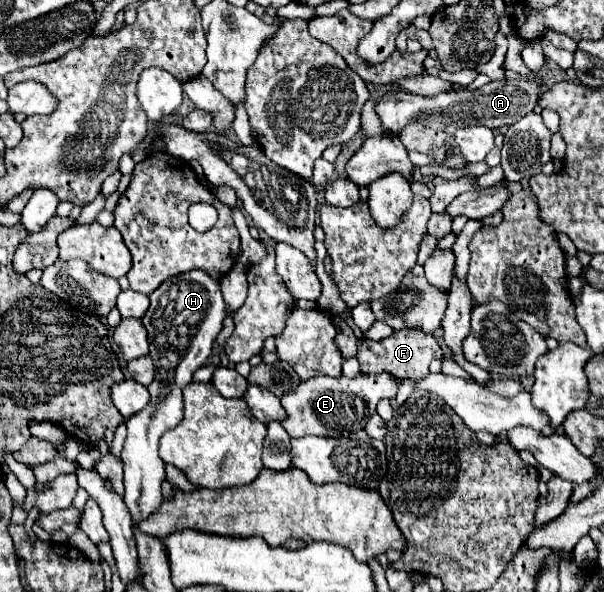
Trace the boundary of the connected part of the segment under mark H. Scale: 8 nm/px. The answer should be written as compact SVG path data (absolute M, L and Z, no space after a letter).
M192 269L190 273L180 273L176 277L170 277L154 293L150 293L150 307L148 307L142 323L148 329L150 357L154 361L156 377L148 385L148 393L150 393L148 407L144 407L142 411L138 411L136 415L126 419L128 437L124 441L124 449L120 455L124 461L124 487L126 487L124 503L130 509L134 523L140 519L146 519L152 511L158 509L158 505L162 501L162 481L166 479L166 473L164 473L164 461L158 455L158 441L164 435L164 431L168 431L180 423L180 419L182 419L182 387L188 385L188 381L192 381L194 371L200 369L206 363L206 359L210 357L214 339L222 331L224 317L226 317L226 301L222 295L220 281L200 269Z

